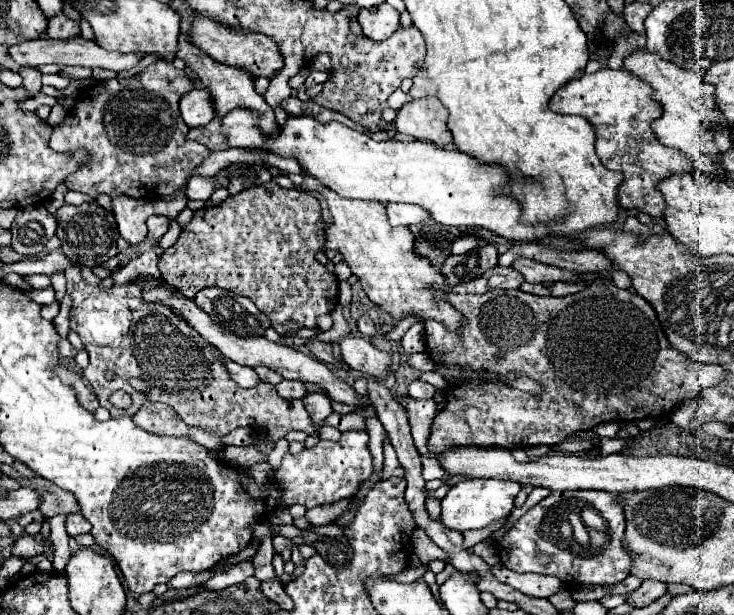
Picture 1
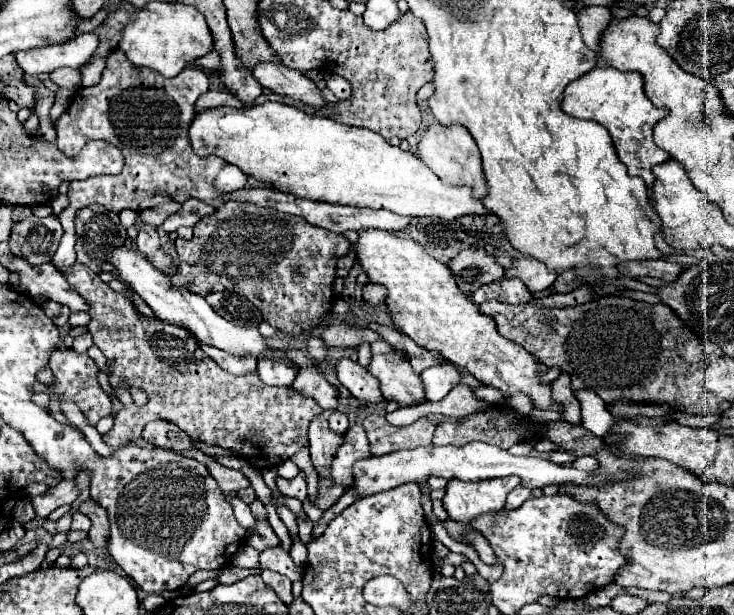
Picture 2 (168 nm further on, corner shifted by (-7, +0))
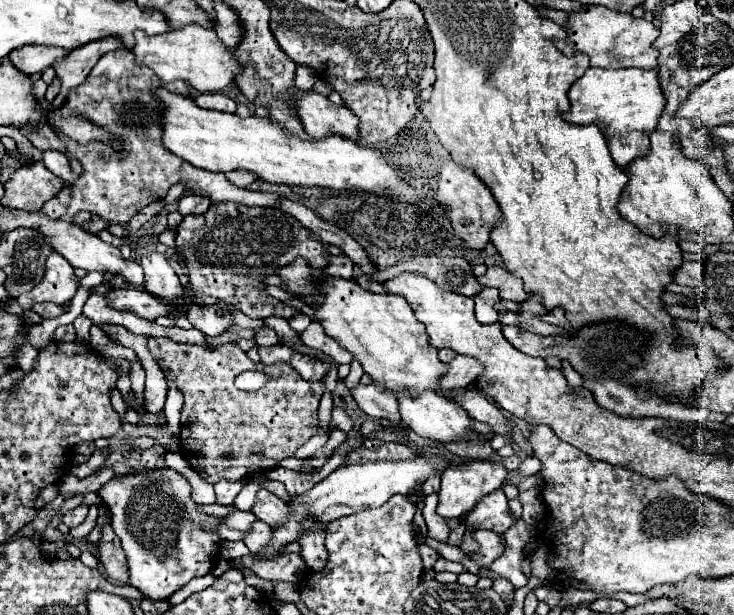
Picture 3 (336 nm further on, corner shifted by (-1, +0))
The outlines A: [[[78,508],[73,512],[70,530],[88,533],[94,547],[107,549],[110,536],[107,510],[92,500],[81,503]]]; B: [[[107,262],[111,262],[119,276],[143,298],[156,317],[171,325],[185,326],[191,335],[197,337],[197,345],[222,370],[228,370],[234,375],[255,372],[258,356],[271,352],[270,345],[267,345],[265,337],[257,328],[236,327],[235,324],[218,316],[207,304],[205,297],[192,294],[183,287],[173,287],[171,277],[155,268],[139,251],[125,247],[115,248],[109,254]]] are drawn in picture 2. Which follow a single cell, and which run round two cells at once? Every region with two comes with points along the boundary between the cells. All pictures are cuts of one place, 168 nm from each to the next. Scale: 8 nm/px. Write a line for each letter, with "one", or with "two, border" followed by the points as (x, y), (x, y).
A: two, border (78, 511), (84, 513), (90, 520), (91, 525), (87, 530), (88, 532)
B: two, border (197, 341), (209, 343), (231, 353), (247, 353), (257, 357)

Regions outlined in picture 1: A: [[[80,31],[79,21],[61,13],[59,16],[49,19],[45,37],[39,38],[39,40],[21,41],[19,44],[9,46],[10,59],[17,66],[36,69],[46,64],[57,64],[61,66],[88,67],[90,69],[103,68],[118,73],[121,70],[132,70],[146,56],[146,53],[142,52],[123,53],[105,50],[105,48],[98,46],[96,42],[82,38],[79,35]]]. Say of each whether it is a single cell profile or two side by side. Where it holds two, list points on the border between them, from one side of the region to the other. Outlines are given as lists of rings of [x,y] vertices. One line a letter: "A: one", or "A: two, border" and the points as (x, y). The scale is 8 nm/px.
A: two, border (79, 35), (69, 39), (45, 37)

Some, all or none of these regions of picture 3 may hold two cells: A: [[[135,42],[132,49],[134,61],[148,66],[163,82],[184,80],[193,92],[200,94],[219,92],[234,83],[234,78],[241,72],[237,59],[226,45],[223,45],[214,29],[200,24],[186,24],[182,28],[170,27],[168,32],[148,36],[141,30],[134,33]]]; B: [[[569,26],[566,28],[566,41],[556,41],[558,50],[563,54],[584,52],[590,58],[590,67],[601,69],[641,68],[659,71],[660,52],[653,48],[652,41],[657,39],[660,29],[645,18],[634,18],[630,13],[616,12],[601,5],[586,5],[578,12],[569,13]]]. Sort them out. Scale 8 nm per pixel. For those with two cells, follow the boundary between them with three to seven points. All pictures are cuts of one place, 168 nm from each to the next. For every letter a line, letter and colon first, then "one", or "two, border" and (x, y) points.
A: one
B: one

